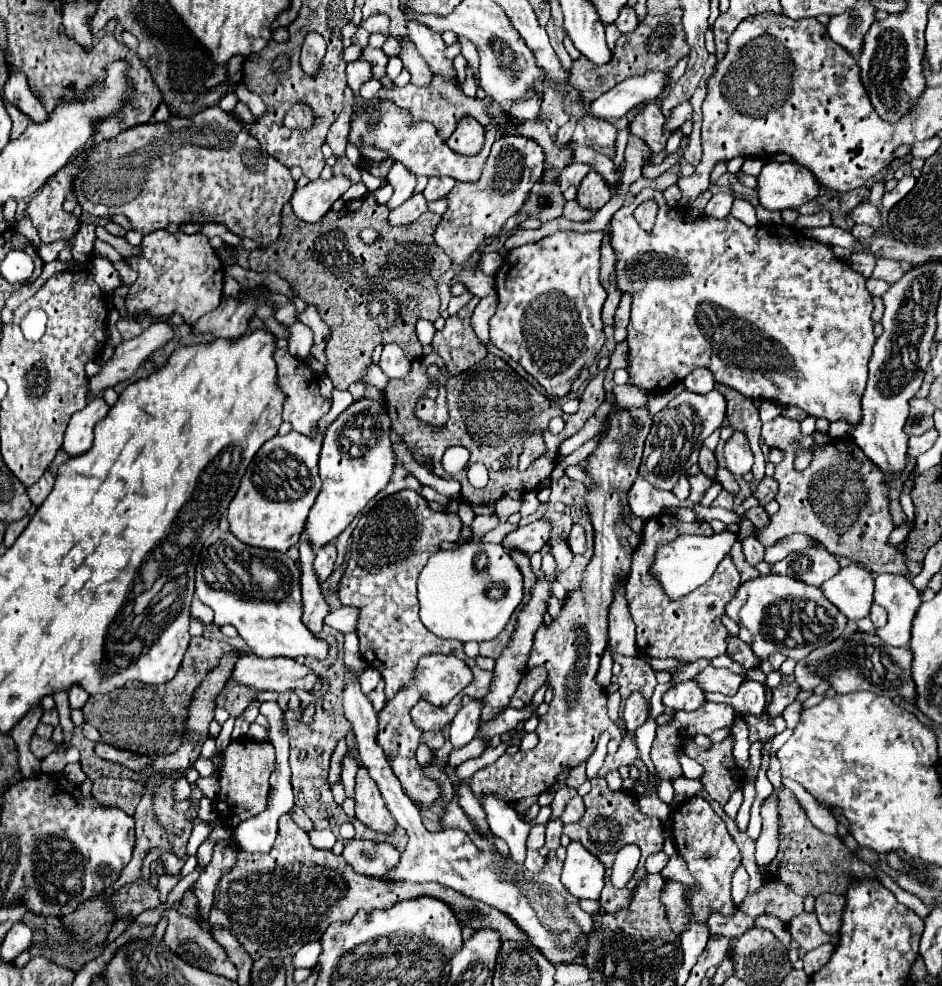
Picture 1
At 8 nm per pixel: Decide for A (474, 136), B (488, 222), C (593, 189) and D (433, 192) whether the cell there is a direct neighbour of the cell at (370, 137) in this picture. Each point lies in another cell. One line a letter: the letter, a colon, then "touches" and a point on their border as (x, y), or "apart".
A: touches (468, 154)
B: touches (483, 164)
C: apart
D: touches (445, 175)

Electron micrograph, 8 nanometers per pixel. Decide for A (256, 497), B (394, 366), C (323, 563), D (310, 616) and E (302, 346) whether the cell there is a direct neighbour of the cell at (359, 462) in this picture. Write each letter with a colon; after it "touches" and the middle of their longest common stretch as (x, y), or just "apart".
A: touches (317, 464)
B: apart
C: touches (324, 544)
D: touches (309, 543)
E: apart

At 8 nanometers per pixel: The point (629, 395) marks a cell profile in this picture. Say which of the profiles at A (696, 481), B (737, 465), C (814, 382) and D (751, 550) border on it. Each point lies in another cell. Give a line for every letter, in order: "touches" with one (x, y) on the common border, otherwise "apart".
A: apart
B: apart
C: touches (641, 386)
D: apart

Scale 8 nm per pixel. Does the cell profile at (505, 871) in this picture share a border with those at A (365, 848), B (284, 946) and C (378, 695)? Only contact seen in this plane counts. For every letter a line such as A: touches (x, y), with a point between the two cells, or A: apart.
A: touches (392, 868)
B: touches (470, 898)
C: touches (371, 703)

